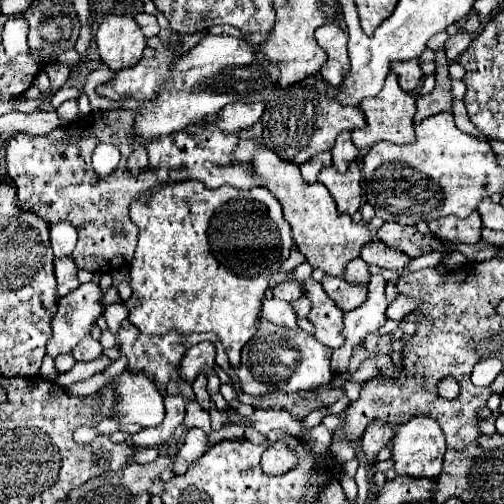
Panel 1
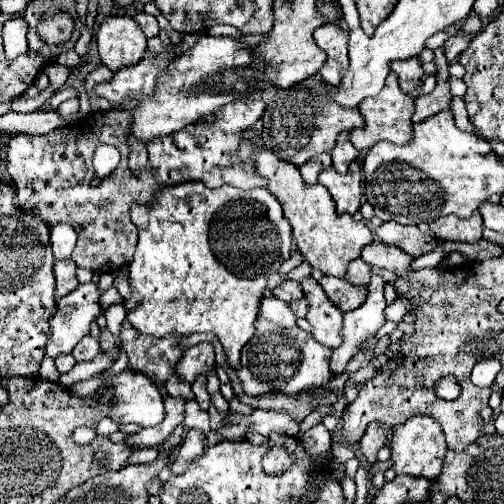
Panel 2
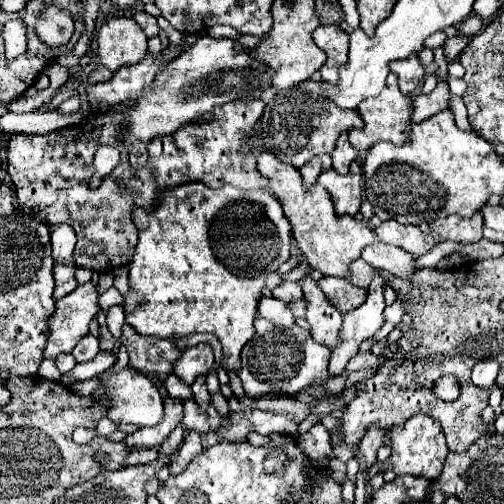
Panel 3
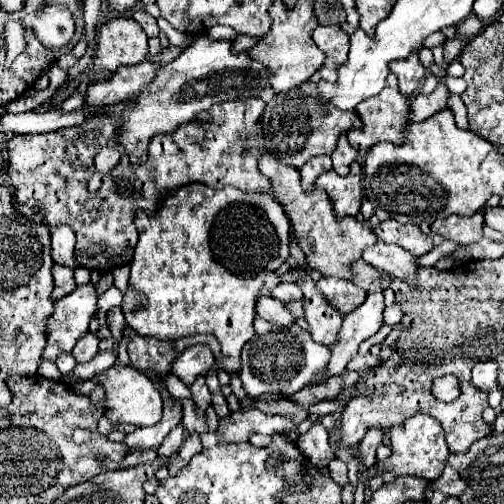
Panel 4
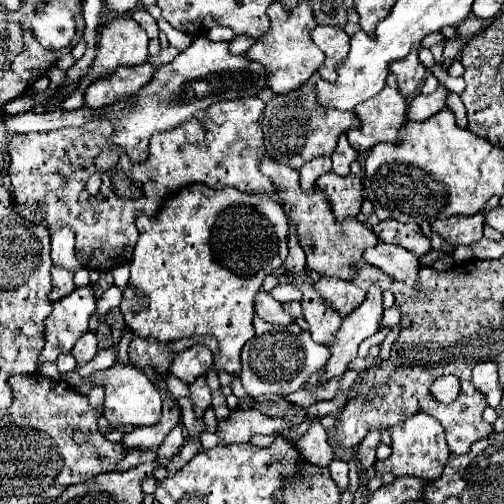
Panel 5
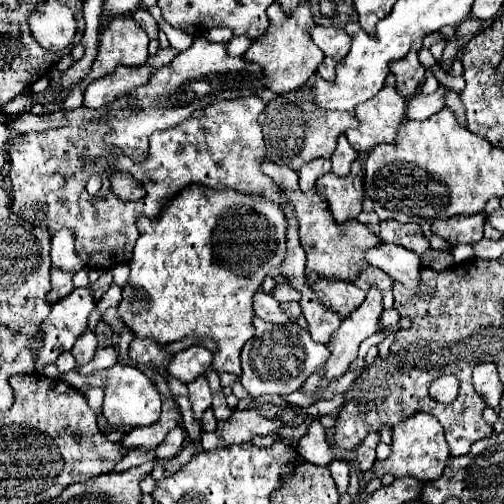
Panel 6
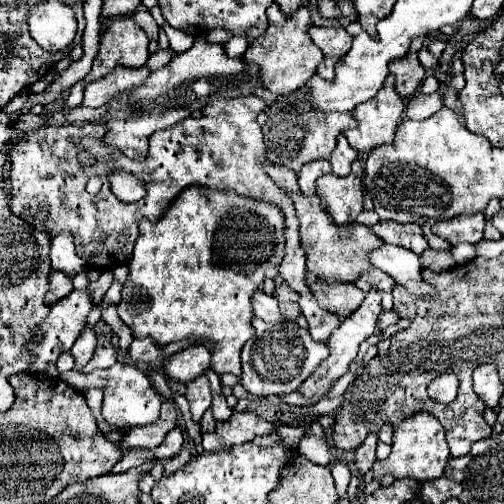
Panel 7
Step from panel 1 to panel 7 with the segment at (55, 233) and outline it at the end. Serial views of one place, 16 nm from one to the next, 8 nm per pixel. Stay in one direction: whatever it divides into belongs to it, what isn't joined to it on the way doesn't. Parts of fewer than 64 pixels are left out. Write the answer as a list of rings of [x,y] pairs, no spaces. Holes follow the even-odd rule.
[[[52,236],[52,246],[50,246],[50,268],[64,272],[68,276],[76,276],[86,270],[86,262],[76,254],[74,244],[68,236]]]

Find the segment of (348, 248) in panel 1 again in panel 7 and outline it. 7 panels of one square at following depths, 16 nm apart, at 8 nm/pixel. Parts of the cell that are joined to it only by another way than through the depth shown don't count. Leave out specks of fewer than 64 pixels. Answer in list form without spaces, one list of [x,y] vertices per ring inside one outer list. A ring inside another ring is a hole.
[[[266,164],[266,172],[268,176],[290,194],[290,198],[296,204],[296,216],[300,220],[300,246],[304,248],[306,254],[306,270],[316,274],[316,278],[320,282],[328,282],[328,284],[336,284],[336,282],[356,282],[362,274],[366,274],[370,270],[370,260],[368,260],[368,252],[380,248],[384,242],[366,226],[360,224],[348,224],[344,228],[350,228],[350,236],[348,238],[340,238],[340,226],[332,224],[332,218],[322,210],[320,198],[318,196],[304,196],[298,188],[298,176],[288,170],[288,168],[280,168],[274,164]]]

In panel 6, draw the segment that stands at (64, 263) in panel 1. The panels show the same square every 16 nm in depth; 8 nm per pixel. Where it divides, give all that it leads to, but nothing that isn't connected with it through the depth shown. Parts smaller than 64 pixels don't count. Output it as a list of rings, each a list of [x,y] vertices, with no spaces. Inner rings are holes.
[[[52,268],[52,272],[50,272],[50,284],[52,284],[52,288],[48,292],[48,302],[50,304],[58,302],[60,298],[68,296],[74,290],[74,286],[72,286],[72,274],[68,274],[64,270],[58,270],[58,268]]]

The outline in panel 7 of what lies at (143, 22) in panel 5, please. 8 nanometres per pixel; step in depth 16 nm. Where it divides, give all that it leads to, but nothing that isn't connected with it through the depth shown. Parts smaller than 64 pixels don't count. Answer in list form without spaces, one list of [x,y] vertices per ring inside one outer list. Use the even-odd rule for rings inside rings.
[[[138,10],[132,14],[132,20],[146,32],[146,36],[150,40],[156,40],[158,38],[158,24],[154,22],[154,18],[150,16],[148,10]]]

